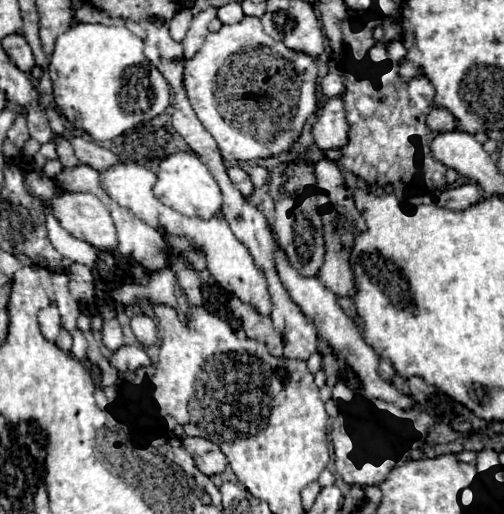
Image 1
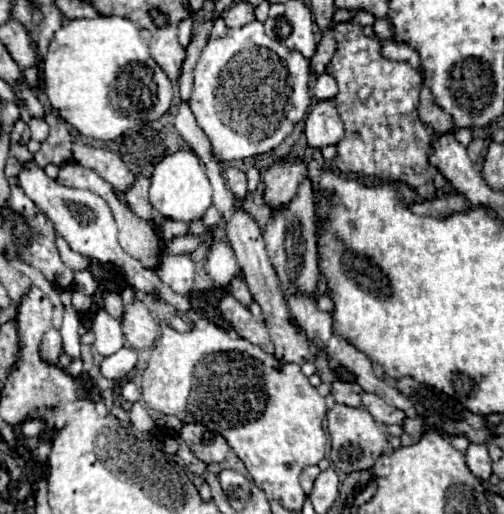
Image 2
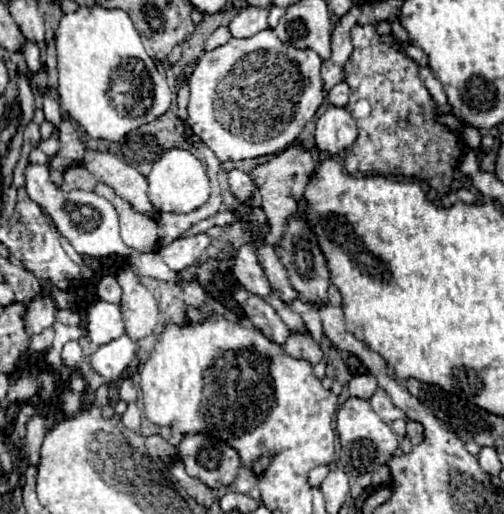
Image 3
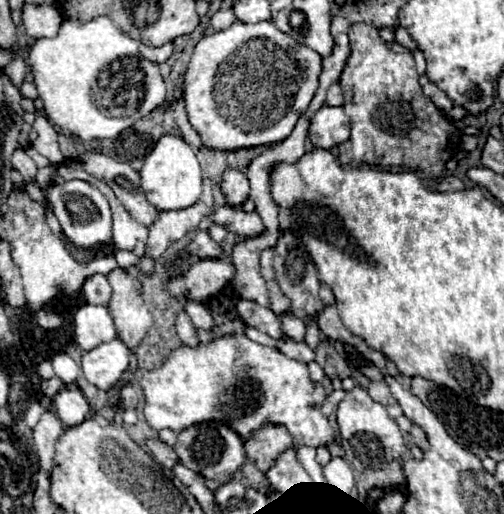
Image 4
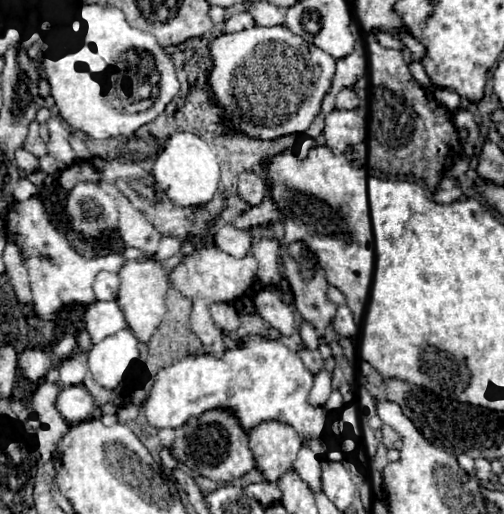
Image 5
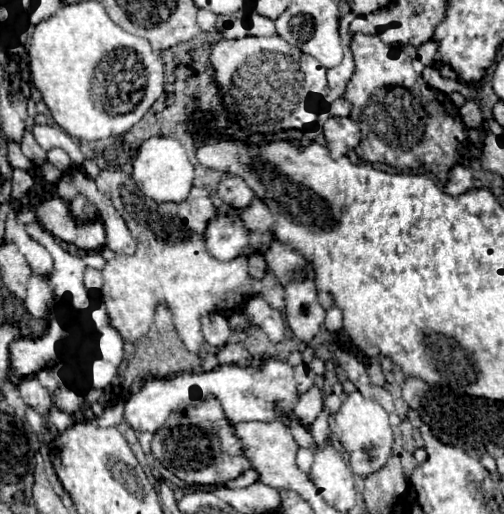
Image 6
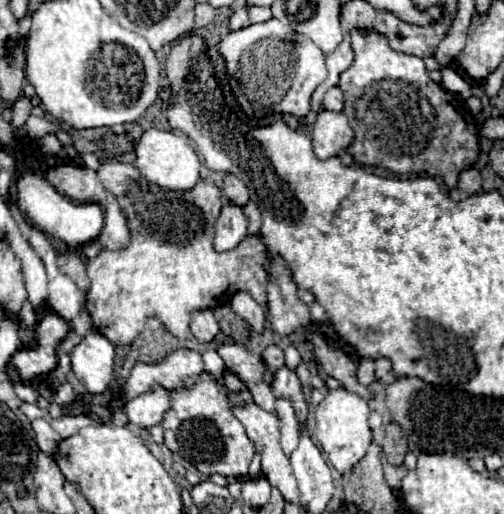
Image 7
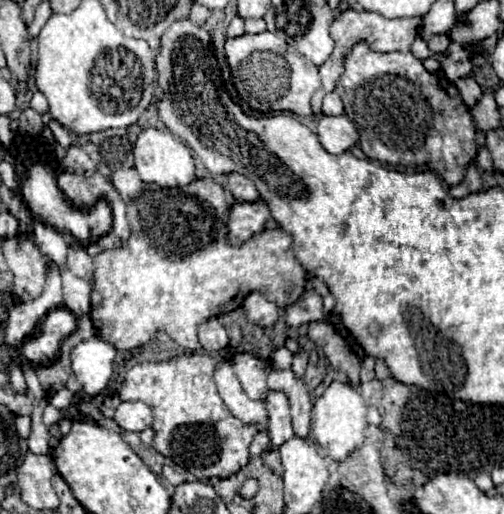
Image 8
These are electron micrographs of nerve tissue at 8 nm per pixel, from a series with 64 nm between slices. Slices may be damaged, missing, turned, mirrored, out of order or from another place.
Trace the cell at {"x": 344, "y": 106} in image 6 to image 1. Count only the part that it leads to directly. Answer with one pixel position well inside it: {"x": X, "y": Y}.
{"x": 334, "y": 85}

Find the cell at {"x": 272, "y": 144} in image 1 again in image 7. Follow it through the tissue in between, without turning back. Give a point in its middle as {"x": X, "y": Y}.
{"x": 269, "y": 70}

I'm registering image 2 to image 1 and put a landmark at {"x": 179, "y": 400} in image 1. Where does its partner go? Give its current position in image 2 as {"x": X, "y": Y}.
{"x": 174, "y": 394}

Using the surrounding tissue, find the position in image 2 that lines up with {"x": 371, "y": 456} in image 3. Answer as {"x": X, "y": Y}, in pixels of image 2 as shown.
{"x": 360, "y": 456}

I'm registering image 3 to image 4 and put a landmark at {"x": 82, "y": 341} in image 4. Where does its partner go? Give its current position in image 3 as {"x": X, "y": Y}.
{"x": 91, "y": 335}

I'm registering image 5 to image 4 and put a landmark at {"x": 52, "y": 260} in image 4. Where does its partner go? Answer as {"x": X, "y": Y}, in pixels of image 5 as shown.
{"x": 60, "y": 261}

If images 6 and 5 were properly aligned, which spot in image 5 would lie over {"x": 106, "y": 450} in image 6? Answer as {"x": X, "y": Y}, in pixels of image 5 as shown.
{"x": 116, "y": 450}

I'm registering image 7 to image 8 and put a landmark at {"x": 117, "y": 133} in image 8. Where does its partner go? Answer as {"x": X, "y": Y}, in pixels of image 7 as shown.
{"x": 112, "y": 129}

